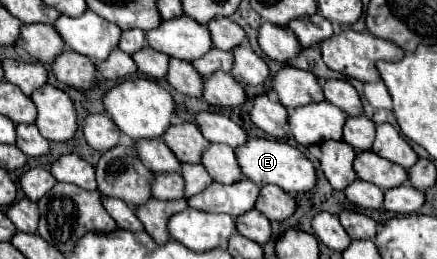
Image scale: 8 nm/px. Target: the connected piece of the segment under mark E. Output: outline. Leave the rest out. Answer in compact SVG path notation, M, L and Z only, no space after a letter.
M249 137L247 143L235 151L235 155L237 155L243 177L255 183L273 183L273 185L279 185L287 193L305 193L315 187L317 175L315 175L313 163L299 149L283 141L265 139L265 137Z

